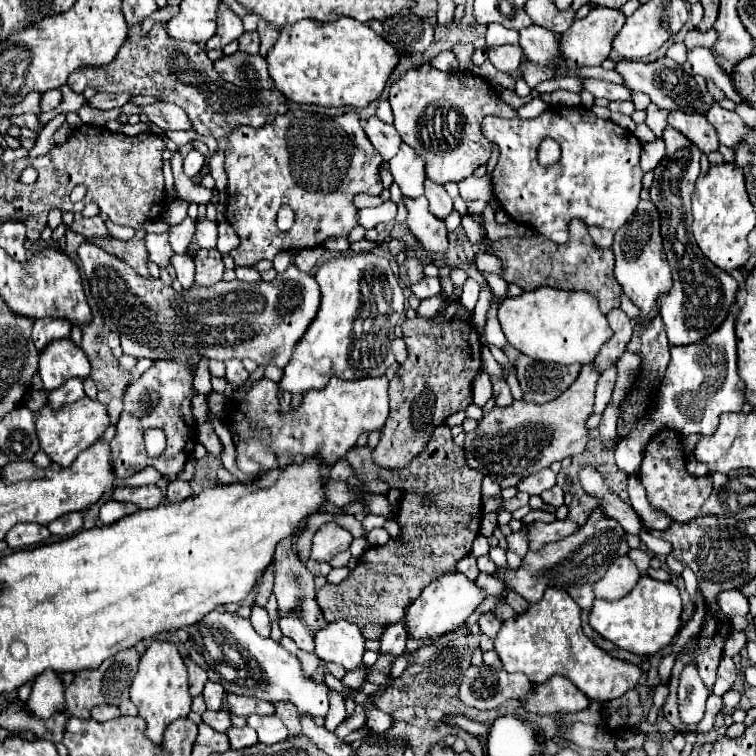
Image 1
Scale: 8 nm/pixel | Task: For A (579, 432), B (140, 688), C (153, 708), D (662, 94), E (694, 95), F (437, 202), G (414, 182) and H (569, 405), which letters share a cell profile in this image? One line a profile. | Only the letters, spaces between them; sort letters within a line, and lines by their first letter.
A H
B C
D E
F
G

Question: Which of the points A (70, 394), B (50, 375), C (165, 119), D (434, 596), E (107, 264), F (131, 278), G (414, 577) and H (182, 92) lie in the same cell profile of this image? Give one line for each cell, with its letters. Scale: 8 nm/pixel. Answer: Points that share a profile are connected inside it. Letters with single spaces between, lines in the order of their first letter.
A
B
C
D
E F
G
H

